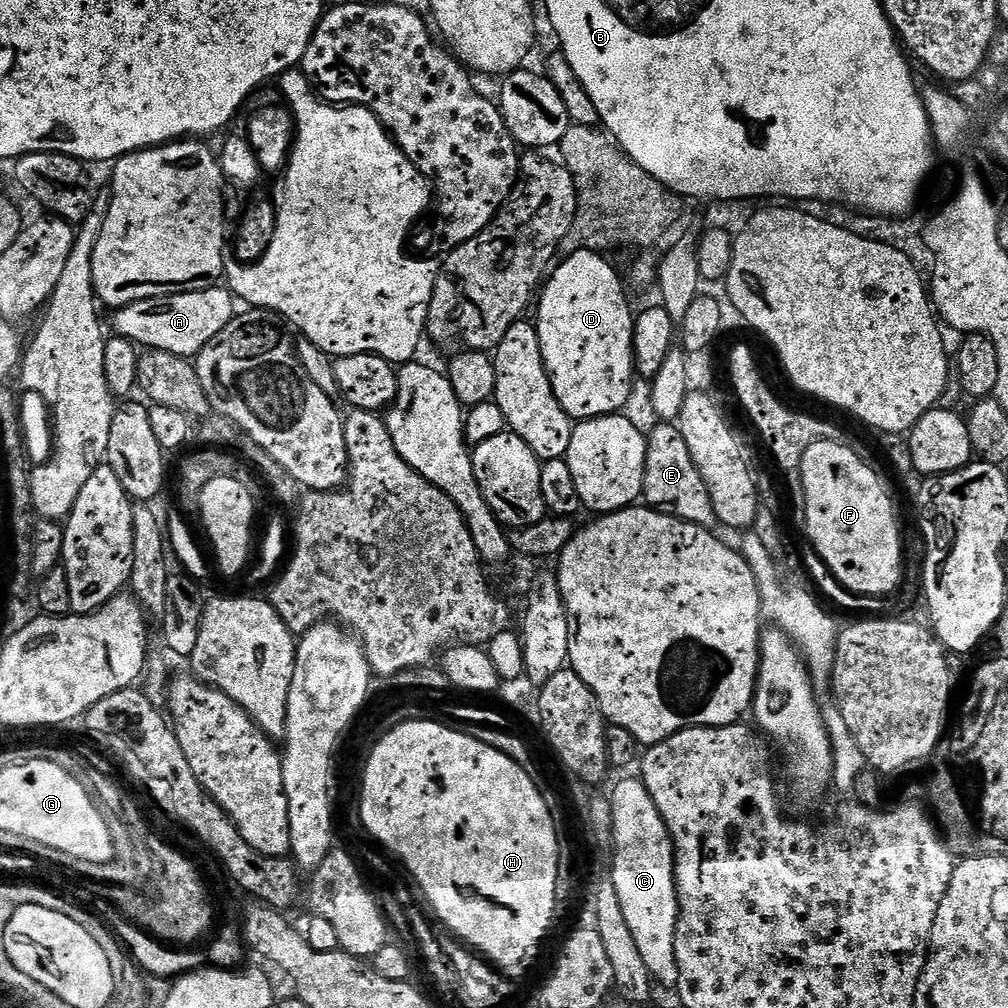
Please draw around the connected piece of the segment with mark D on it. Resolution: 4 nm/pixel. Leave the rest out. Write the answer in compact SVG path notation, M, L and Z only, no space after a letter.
M572 250L567 254L569 256L564 261L561 259L551 269L539 293L534 323L538 330L538 342L542 346L544 368L548 372L554 394L562 410L566 410L573 421L579 422L593 420L595 416L619 413L623 409L620 407L632 396L634 311L628 305L628 296L624 293L623 282L620 281L621 273L613 268L611 259L598 252L583 250Z

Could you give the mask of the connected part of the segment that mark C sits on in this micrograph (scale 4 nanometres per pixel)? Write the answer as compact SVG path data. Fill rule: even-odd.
M633 778L618 781L616 789L610 792L610 799L615 844L614 855L611 857L613 860L610 879L614 882L614 890L618 890L618 902L622 902L622 915L626 917L626 926L630 926L630 931L634 934L638 951L646 962L646 970L650 970L657 985L665 984L672 990L678 982L678 958L674 954L674 942L680 917L680 903L676 897L676 851L672 848L666 822L658 806L654 806L654 798L650 798L643 780Z

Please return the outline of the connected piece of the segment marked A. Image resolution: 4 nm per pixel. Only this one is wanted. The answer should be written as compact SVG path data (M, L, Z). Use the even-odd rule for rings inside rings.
M224 286L207 288L201 292L156 296L152 300L139 300L133 304L127 304L124 308L115 309L113 316L116 317L112 320L111 331L122 338L133 340L137 346L144 350L156 349L185 358L195 358L237 315L238 309L236 309L235 303L237 304L237 301L234 299L233 293Z

